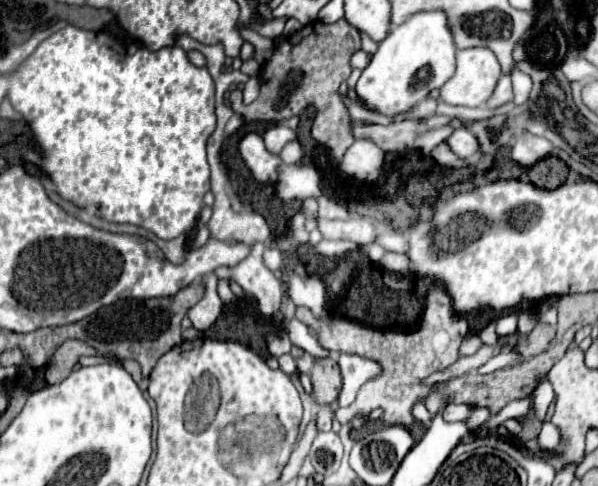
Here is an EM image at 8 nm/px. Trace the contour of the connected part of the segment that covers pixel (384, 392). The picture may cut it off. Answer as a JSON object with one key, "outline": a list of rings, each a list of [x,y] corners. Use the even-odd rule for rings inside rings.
{"outline":[[[432,284],[426,292],[424,298],[424,312],[420,318],[420,324],[412,332],[404,330],[376,330],[370,326],[362,326],[360,322],[352,320],[338,320],[334,324],[326,324],[322,320],[316,320],[308,308],[298,308],[296,318],[304,322],[320,340],[320,344],[332,352],[348,352],[348,354],[358,354],[366,356],[372,360],[378,360],[382,364],[382,374],[370,382],[366,382],[358,396],[356,402],[344,410],[336,410],[336,418],[346,424],[350,422],[356,414],[368,416],[374,408],[384,408],[382,424],[384,426],[406,426],[408,430],[414,428],[414,416],[410,412],[412,404],[422,398],[424,394],[430,394],[434,388],[426,386],[426,378],[438,370],[448,368],[458,360],[458,346],[462,338],[468,332],[466,318],[456,314],[452,310],[452,298],[448,290],[440,284]]]}

